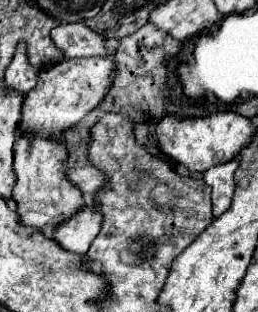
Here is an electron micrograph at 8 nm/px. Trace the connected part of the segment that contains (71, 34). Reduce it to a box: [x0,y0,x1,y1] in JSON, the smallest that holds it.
[53,22,109,58]

